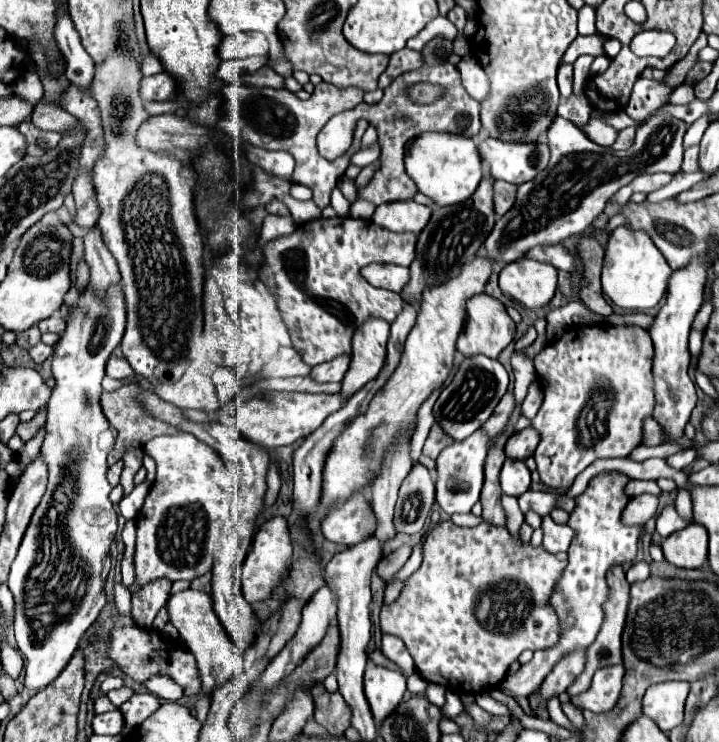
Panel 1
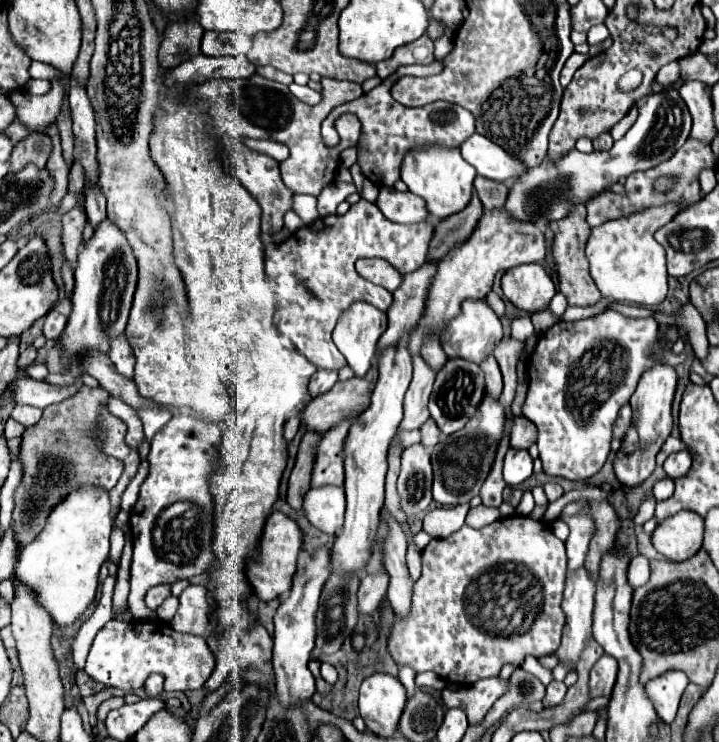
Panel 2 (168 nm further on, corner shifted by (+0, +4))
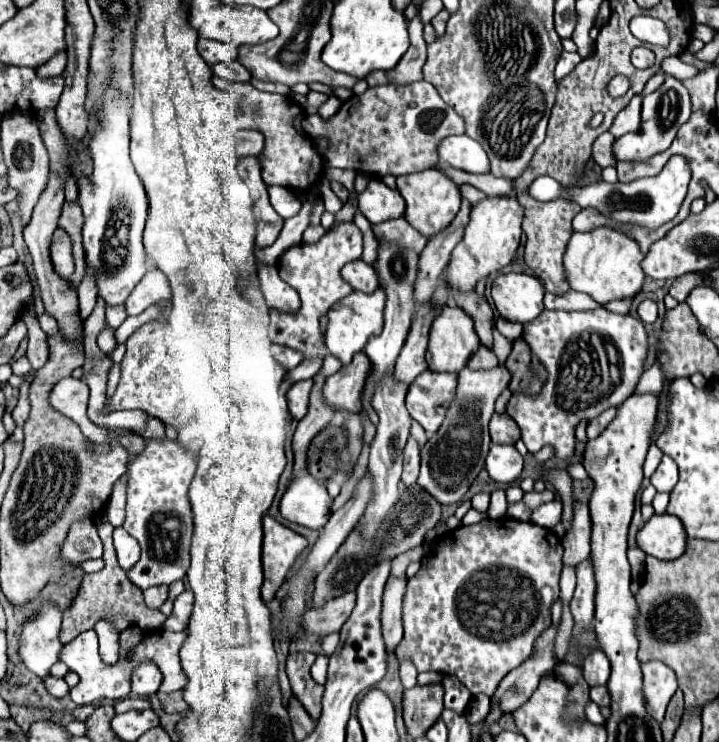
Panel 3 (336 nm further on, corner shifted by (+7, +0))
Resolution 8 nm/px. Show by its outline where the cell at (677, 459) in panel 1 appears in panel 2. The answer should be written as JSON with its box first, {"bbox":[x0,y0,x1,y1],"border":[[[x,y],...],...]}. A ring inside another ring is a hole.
{"bbox":[663,451,693,479],"border":[[[677,451],[677,453],[671,453],[671,455],[665,459],[663,469],[665,469],[667,477],[677,479],[677,477],[687,475],[687,471],[691,469],[691,463],[693,463],[693,459],[691,459],[691,455],[689,455],[687,451]]]}

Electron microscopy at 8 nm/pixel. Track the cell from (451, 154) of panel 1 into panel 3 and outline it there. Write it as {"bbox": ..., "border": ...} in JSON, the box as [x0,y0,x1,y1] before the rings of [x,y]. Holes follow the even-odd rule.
{"bbox":[396,167,460,239],"border":[[[434,167],[420,171],[420,173],[402,175],[402,177],[398,177],[396,183],[398,183],[400,195],[406,201],[406,211],[404,211],[406,221],[410,221],[410,225],[414,225],[414,229],[418,229],[426,239],[430,239],[436,233],[440,233],[442,229],[446,229],[460,209],[458,185]]]}

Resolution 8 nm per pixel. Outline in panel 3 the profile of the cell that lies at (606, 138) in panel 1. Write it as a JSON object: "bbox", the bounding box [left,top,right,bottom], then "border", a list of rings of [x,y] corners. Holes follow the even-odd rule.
{"bbox":[592,133,616,169],"border":[[[602,133],[596,141],[594,141],[594,149],[592,149],[592,159],[604,169],[608,165],[616,165],[614,161],[614,153],[612,153],[612,145],[614,145],[614,135],[612,133]]]}

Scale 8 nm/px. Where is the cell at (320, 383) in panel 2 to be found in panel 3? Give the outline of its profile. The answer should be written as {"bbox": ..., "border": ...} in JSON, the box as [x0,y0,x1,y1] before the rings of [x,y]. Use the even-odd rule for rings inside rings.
{"bbox":[286,379,312,421],"border":[[[310,379],[306,381],[298,381],[290,387],[290,391],[286,393],[286,399],[288,399],[288,405],[290,405],[290,417],[300,421],[306,411],[308,411],[308,395],[310,395],[310,389],[312,389],[312,383]]]}

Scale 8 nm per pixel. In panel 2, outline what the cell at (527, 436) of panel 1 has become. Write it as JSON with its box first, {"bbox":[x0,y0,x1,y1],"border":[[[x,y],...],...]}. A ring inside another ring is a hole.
{"bbox":[511,417,537,449],"border":[[[515,417],[511,431],[511,447],[529,449],[535,441],[537,441],[537,427],[525,417]]]}

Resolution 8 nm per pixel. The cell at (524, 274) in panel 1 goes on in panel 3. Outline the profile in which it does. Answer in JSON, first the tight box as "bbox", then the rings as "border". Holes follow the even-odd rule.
{"bbox":[492,273,544,323],"border":[[[528,273],[498,275],[492,283],[492,301],[500,317],[526,323],[544,311],[544,285]]]}

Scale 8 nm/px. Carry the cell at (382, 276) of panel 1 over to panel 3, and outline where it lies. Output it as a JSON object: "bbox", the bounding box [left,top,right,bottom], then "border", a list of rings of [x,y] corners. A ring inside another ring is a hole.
{"bbox":[342,259,378,293],"border":[[[362,259],[354,263],[346,263],[342,267],[342,279],[348,285],[352,285],[352,289],[362,291],[362,293],[374,293],[378,289],[378,279],[376,279],[374,269]]]}

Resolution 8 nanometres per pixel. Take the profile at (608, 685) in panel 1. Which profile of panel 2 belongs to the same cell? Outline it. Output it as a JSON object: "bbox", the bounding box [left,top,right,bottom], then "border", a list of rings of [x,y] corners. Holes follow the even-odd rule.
{"bbox":[589,655,617,697],"border":[[[603,655],[591,669],[589,681],[589,697],[611,697],[613,685],[617,681],[617,661],[609,655]]]}

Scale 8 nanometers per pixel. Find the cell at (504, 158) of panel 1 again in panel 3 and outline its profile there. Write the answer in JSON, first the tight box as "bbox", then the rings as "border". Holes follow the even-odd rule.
{"bbox":[438,135,490,173],"border":[[[450,135],[438,143],[438,157],[442,163],[462,169],[468,173],[488,173],[490,161],[486,151],[478,145],[478,141],[466,135]]]}

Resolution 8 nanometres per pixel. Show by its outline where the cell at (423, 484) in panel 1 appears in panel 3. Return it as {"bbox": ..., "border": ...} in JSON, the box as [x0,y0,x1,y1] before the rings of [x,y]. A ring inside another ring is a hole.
{"bbox":[402,437,420,487],"border":[[[408,437],[404,447],[404,473],[402,473],[404,487],[410,487],[412,483],[416,483],[418,469],[420,469],[420,449],[414,437]]]}

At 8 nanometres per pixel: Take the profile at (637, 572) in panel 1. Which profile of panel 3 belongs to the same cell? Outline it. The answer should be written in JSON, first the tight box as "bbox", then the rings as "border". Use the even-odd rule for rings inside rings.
{"bbox":[627,547,646,583],"border":[[[638,547],[629,548],[627,558],[631,566],[632,581],[640,583],[644,571],[646,554]],[[636,551],[636,553],[634,553]]]}

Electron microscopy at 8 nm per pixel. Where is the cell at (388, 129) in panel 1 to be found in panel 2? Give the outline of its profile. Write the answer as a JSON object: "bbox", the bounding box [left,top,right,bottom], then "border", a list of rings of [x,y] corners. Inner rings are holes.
{"bbox":[321,61,475,187],"border":[[[433,61],[429,65],[403,65],[399,67],[389,79],[383,79],[379,87],[375,87],[373,91],[361,95],[359,99],[353,99],[345,105],[335,107],[327,119],[321,125],[321,135],[325,145],[335,147],[339,143],[339,135],[335,129],[335,119],[343,113],[355,113],[361,119],[363,125],[363,149],[359,151],[359,161],[361,161],[361,169],[363,175],[369,181],[377,181],[379,185],[387,185],[393,187],[395,181],[399,181],[399,167],[403,161],[403,155],[417,147],[417,145],[427,145],[427,143],[439,143],[443,147],[459,147],[463,141],[467,141],[473,133],[475,133],[475,117],[455,105],[455,103],[447,103],[447,101],[437,101],[431,105],[423,105],[423,107],[405,107],[397,101],[393,101],[391,97],[391,85],[405,77],[405,75],[419,75],[419,77],[427,77],[427,75],[435,75],[443,71],[443,63],[441,61]]]}

